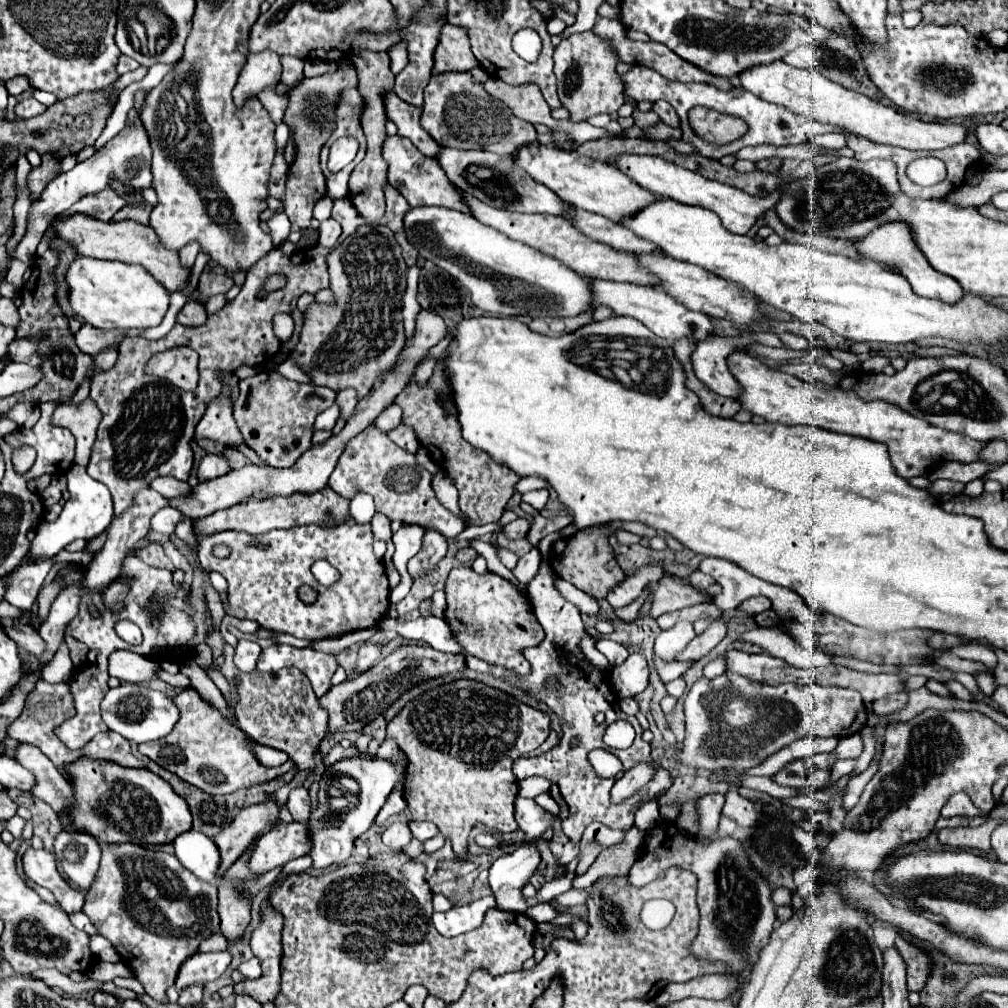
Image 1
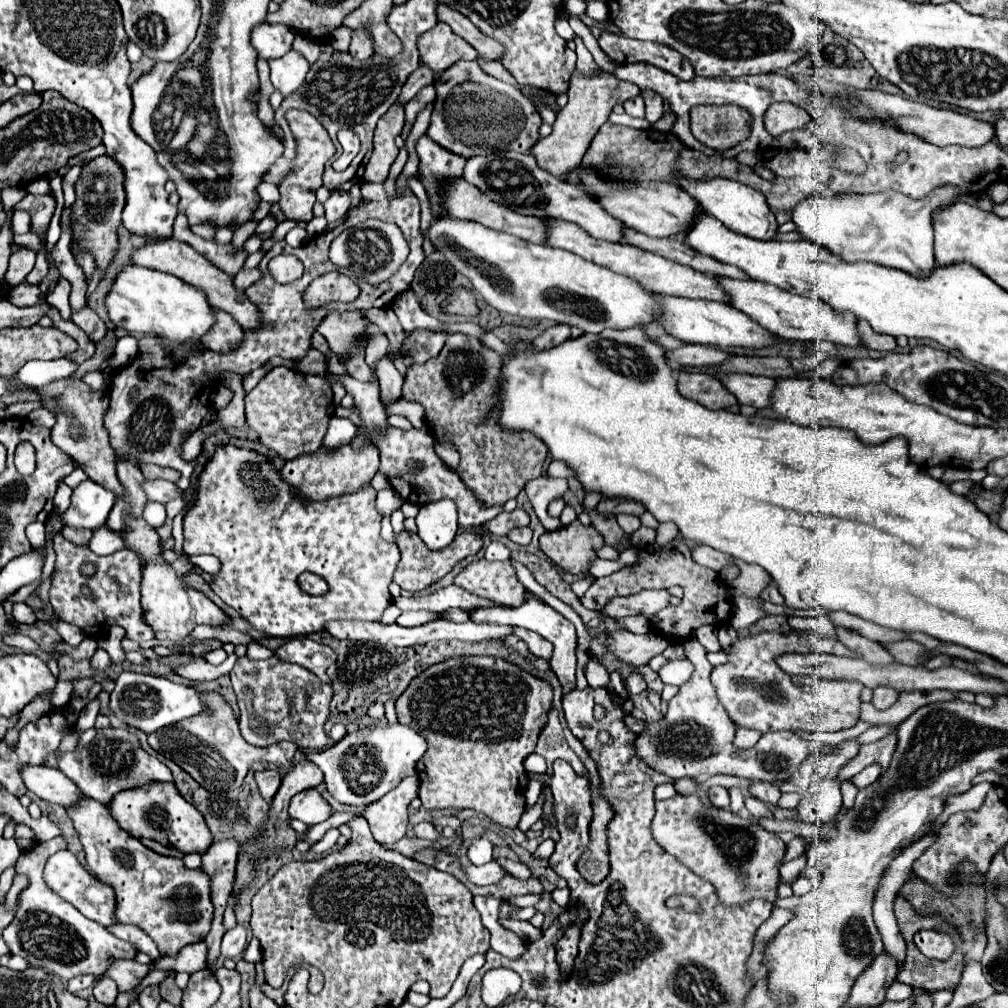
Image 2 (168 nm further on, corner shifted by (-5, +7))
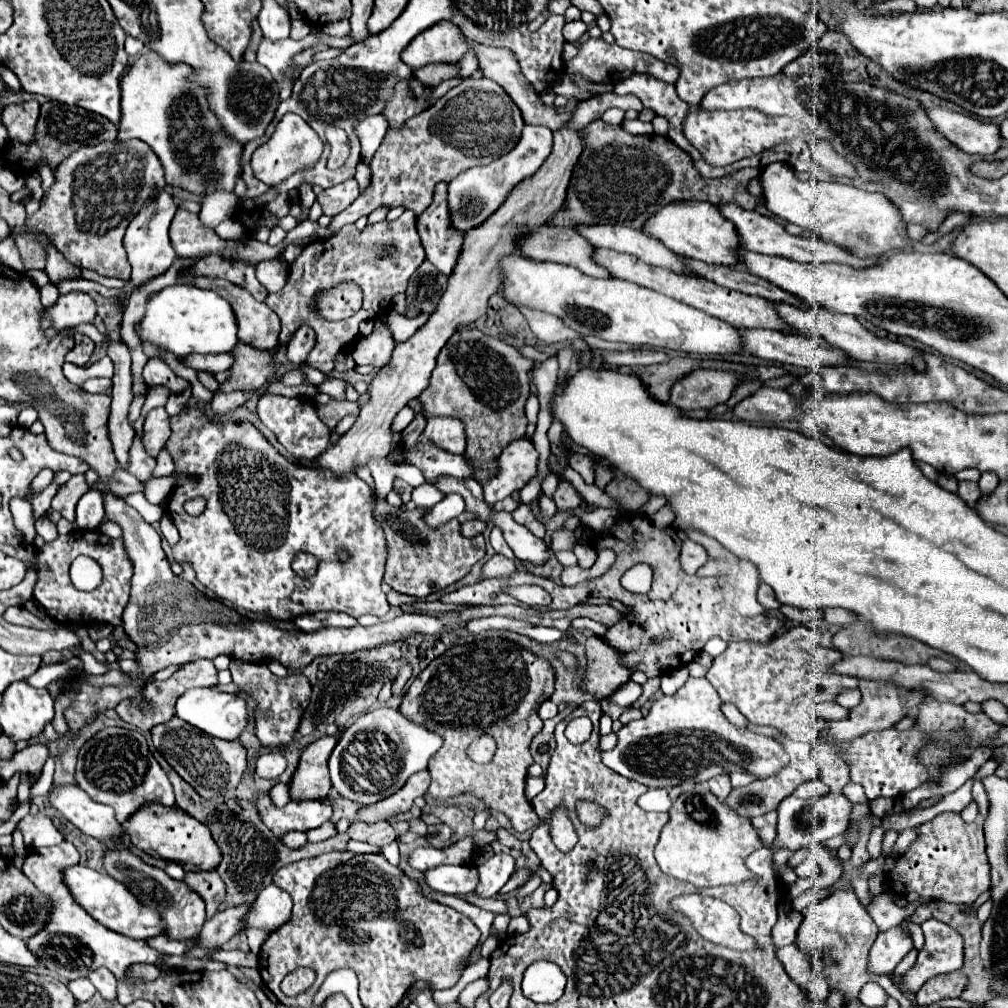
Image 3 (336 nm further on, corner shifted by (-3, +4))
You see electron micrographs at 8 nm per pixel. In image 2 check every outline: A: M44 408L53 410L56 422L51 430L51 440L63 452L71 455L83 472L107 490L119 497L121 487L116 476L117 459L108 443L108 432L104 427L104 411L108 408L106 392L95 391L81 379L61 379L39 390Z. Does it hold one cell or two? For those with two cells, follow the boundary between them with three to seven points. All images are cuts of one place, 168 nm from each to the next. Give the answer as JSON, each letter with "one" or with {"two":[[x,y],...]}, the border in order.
{"A":"one"}

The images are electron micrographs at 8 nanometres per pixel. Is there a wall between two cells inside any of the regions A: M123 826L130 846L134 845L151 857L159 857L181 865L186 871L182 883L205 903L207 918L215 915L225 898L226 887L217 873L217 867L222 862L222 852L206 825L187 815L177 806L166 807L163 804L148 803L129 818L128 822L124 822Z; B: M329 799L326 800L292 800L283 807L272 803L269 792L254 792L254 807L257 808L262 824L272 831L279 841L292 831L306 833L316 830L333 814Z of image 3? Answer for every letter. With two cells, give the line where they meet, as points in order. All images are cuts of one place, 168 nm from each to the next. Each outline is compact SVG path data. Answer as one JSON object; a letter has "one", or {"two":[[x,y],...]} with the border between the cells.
{"A":{"two":[[216,870],[201,871],[186,872]]},"B":"one"}

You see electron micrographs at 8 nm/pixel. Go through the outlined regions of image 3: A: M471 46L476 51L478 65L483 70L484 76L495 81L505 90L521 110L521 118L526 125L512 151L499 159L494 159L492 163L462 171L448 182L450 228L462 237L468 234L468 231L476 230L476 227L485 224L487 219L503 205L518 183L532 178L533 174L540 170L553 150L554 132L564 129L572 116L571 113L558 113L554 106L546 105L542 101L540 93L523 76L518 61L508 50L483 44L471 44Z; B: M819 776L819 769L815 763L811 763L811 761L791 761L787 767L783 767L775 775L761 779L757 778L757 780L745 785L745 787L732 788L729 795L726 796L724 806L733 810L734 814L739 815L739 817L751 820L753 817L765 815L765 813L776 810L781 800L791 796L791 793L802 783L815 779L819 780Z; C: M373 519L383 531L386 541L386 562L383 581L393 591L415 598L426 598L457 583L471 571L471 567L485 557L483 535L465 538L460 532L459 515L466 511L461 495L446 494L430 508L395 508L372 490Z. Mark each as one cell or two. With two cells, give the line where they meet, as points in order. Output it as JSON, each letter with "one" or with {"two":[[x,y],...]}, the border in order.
{"A":{"two":[[526,124],[541,124],[553,132]]},"B":"one","C":{"two":[[428,508],[423,515],[423,520],[431,527],[443,524],[451,518],[456,518]]}}

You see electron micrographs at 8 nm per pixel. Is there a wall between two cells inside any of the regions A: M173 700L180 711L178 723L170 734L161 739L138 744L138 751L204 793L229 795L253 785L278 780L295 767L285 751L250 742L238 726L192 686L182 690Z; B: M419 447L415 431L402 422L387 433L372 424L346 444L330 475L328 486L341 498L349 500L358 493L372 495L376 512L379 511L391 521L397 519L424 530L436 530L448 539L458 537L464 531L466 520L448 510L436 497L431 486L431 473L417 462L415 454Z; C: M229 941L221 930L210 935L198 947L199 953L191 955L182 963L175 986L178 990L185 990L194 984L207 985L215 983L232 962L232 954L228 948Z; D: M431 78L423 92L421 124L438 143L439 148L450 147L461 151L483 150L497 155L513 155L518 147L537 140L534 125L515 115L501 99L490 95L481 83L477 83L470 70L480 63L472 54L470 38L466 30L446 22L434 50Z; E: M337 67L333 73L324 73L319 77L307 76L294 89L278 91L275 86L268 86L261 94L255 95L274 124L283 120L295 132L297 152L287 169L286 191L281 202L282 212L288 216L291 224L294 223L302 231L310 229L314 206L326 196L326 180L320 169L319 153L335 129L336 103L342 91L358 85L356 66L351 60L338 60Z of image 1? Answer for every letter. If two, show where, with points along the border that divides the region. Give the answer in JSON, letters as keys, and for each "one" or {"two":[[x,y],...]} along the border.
{"A":{"two":[[252,743],[253,753],[268,767],[279,765],[289,760]]},"B":{"two":[[387,433],[394,442],[414,454]]},"C":{"two":[[226,948],[219,951],[199,952]]},"D":{"two":[[468,72],[447,71],[433,74]]},"E":{"two":[[289,89],[286,104],[283,119]]}}

